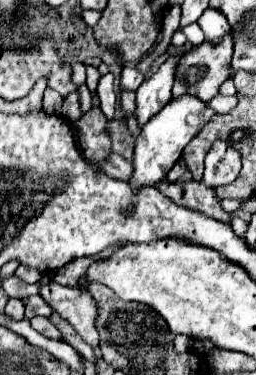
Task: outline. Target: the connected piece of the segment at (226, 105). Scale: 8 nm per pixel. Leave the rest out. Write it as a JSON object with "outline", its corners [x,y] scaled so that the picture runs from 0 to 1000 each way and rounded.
{"outline":[[[840,253],[816,285],[840,291],[840,301],[895,301],[926,280],[926,259],[879,259],[879,253]]]}

